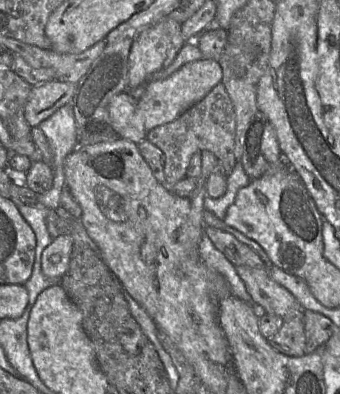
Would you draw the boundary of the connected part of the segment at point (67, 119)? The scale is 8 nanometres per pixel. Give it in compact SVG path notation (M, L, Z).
M66 104L38 127L45 134L53 153L51 169L53 185L51 189L38 195L38 203L32 207L47 207L56 210L59 207L61 192L65 186L64 163L66 157L78 147L77 129L74 111L70 104Z

